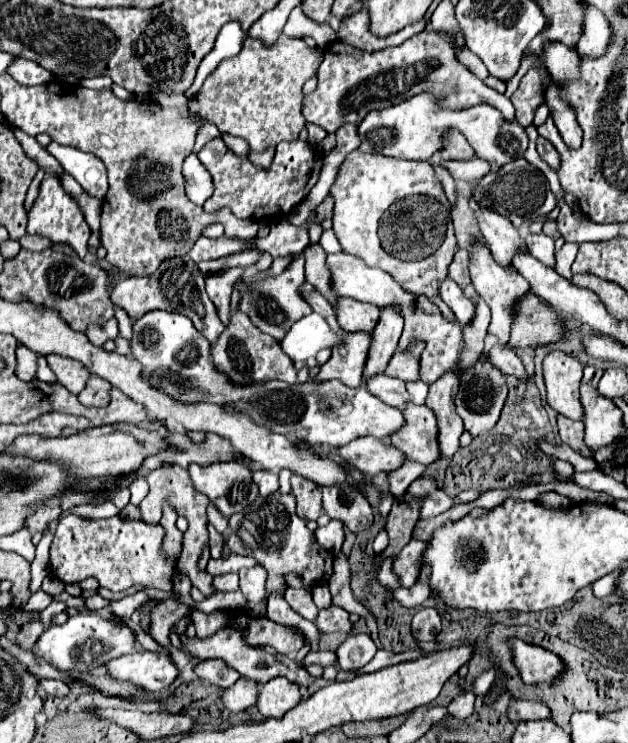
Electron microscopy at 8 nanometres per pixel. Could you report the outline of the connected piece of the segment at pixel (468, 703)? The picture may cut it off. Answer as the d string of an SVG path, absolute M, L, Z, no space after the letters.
M463 692L461 696L457 696L449 706L447 706L449 714L453 718L467 718L473 710L475 710L475 696L471 692Z

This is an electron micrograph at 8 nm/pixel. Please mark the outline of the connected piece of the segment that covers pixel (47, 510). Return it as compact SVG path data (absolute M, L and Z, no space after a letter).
M45 506L45 508L39 508L39 512L31 514L29 520L27 520L27 528L33 530L33 532L43 532L47 528L49 522L57 520L61 516L61 506Z

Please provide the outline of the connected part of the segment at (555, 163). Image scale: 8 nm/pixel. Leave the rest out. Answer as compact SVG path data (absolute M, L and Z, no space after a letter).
M541 140L543 144L543 150L541 150L541 156L543 156L543 160L551 166L551 168L559 168L559 154L555 152L555 148L551 146L551 142L549 140Z

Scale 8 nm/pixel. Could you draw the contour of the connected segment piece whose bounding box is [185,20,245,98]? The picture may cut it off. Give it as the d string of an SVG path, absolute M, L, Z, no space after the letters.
M231 20L231 22L227 22L227 24L221 28L221 32L219 32L219 36L217 36L217 42L215 42L215 48L203 58L203 62L199 64L199 70L197 70L197 76L195 76L193 84L191 84L189 90L185 92L187 98L191 98L191 96L195 96L195 92L199 92L199 88L201 88L203 82L205 82L205 78L207 78L223 60L227 60L227 58L231 58L231 56L235 56L235 54L239 52L239 48L243 46L243 36L245 36L245 32L241 30L241 24L239 24L237 20Z

